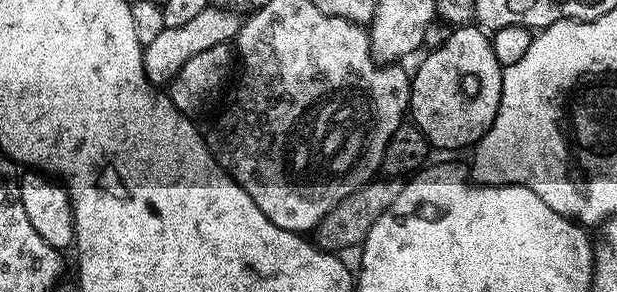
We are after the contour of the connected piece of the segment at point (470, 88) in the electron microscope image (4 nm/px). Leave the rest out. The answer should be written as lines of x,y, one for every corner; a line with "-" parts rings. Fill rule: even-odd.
462,25
445,36
433,48
434,51
413,72
410,80
410,106
408,115
422,130
431,148
443,147
446,151
458,151
461,147
473,148
488,133
496,113
500,109
502,96
501,63
496,61
496,53
490,44
490,35
481,26

